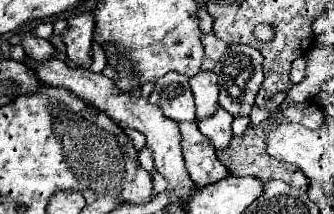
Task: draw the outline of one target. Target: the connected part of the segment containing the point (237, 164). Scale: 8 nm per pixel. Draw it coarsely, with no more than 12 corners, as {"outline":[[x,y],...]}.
{"outline":[[262,126],[218,158],[234,176],[304,188],[302,170],[266,154]]}

